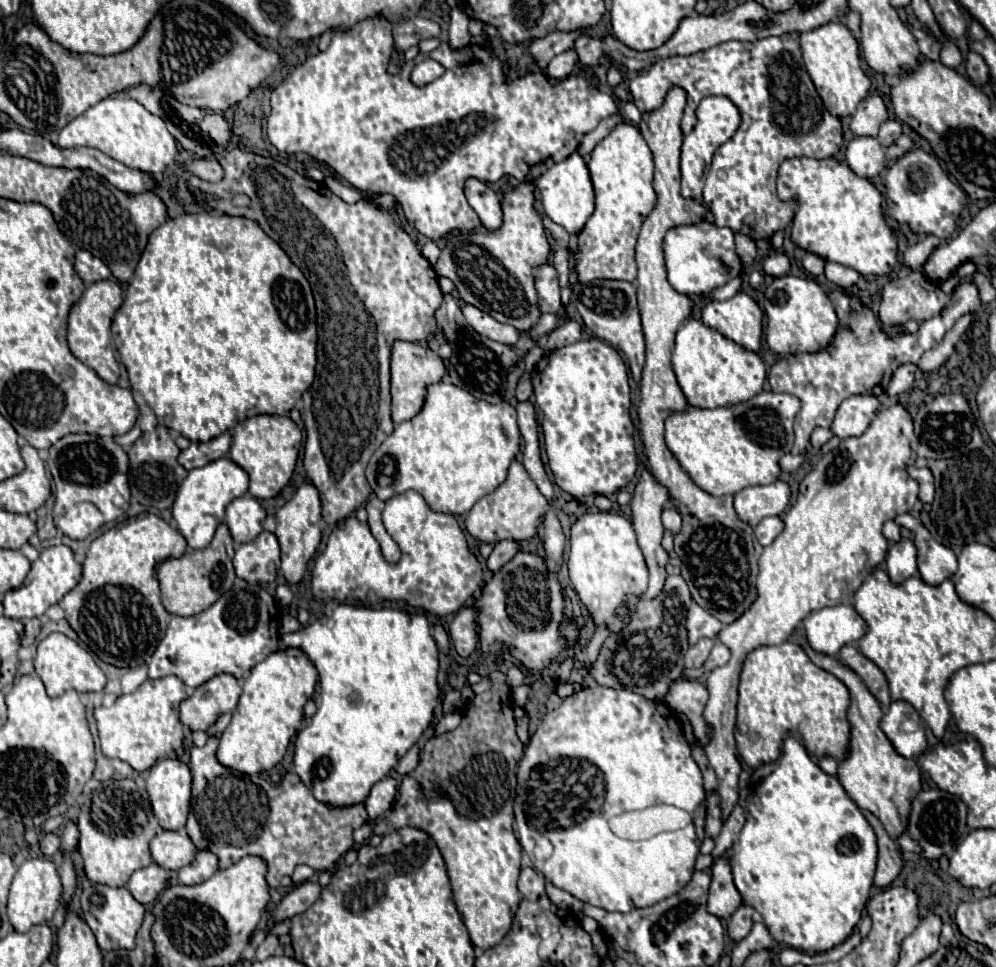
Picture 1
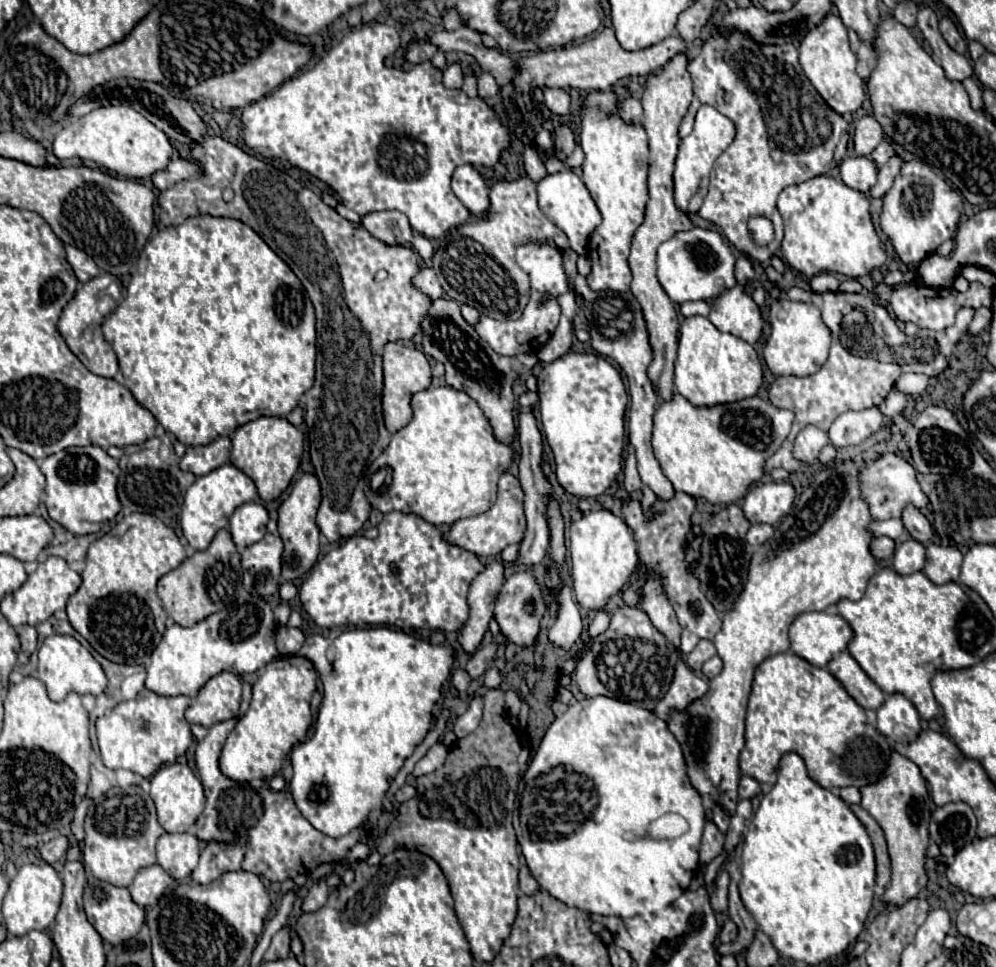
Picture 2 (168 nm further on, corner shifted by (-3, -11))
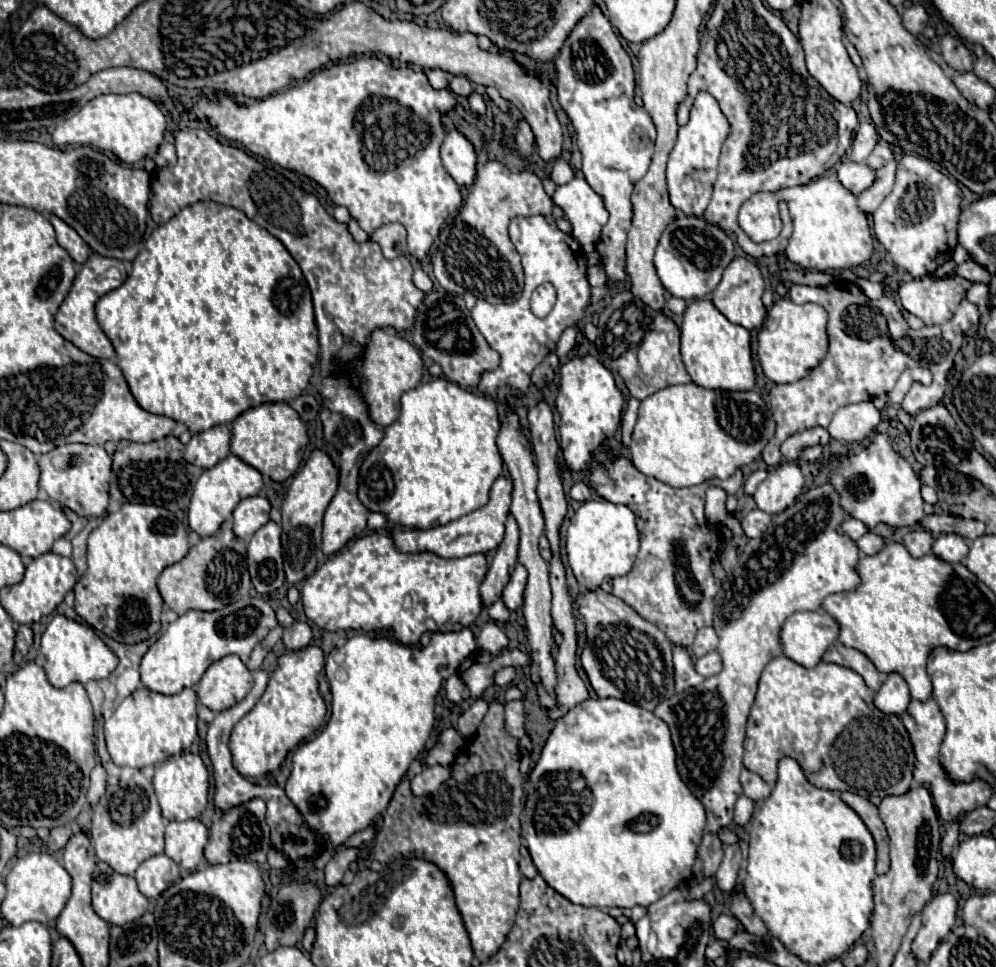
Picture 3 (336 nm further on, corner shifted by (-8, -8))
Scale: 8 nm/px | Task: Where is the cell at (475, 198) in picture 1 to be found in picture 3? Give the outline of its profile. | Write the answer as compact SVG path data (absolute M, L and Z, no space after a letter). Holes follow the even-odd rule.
M451 128L445 134L445 140L441 144L441 160L445 170L453 176L457 184L461 186L473 184L477 156L473 144L457 128Z

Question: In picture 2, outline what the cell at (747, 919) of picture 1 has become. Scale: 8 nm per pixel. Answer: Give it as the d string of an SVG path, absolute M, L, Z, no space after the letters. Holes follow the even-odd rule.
M726 919L724 927L722 927L722 931L720 931L720 941L722 941L722 943L730 943L730 941L734 941L736 937L738 937L738 927L734 927L734 921Z

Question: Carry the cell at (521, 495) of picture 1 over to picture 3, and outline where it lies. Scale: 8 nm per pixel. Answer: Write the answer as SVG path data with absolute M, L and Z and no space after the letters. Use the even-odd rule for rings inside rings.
M499 476L489 492L489 502L479 508L473 510L445 526L437 526L437 528L429 528L429 530L403 530L403 528L395 528L391 530L391 538L393 544L399 552L433 552L441 558L459 558L459 556L469 556L469 554L477 554L477 552L489 552L495 550L505 534L505 520L509 514L509 506L511 506L511 492L513 492L513 484L509 478Z

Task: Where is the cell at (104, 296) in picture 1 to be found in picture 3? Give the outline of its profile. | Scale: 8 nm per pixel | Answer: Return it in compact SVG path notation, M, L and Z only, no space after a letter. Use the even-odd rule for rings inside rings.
M97 252L89 254L87 262L81 264L81 270L77 272L75 280L73 280L73 286L69 290L69 294L65 296L63 304L59 306L57 314L55 314L55 330L65 338L69 340L71 344L75 344L79 350L87 352L89 356L95 356L95 358L113 358L115 356L115 350L113 350L113 344L109 342L109 338L103 334L103 330L99 328L97 320L95 320L95 302L107 294L109 290L117 288L123 284L121 278L109 278L105 276L105 272L109 268L117 268L117 270L123 270L123 264L115 258L107 258L107 256L99 256Z

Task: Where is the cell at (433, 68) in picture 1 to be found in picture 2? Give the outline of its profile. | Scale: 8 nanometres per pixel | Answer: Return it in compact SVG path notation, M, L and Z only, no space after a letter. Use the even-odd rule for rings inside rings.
M454 61L444 69L444 77L442 77L444 87L460 89L462 87L462 79L464 79L464 73L462 73L462 67L460 67L458 61Z

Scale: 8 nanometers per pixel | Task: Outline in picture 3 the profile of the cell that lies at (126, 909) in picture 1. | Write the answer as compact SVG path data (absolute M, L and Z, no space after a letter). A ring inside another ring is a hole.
M97 862L93 872L93 908L111 924L127 924L147 912L147 898L139 892L135 878L115 872L109 864Z

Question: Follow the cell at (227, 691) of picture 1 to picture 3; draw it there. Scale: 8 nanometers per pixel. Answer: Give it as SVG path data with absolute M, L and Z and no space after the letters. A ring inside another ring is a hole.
M223 656L213 662L197 684L199 700L213 712L231 708L251 690L253 676L239 656Z

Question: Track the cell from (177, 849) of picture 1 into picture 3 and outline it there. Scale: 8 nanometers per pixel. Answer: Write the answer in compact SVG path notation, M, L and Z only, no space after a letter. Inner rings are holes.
M199 818L169 822L165 830L165 854L185 870L195 870L207 844L207 826Z

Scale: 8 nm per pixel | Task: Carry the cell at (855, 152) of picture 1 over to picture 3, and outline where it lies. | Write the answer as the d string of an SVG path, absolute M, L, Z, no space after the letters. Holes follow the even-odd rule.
M843 160L837 168L837 178L839 182L853 194L861 194L863 190L867 190L873 180L875 180L875 172L871 168L867 168L865 164L857 164L851 160Z

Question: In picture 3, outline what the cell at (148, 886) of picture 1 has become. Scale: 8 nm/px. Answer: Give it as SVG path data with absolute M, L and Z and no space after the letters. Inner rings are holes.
M167 854L147 858L135 872L137 886L141 894L147 898L155 898L161 892L165 892L171 882L179 880L179 876L181 876L179 866Z

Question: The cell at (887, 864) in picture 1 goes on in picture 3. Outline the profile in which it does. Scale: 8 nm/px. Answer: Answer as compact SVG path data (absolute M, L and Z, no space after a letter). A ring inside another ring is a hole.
M841 792L839 798L859 814L859 818L865 822L865 826L873 834L873 840L877 844L877 874L885 874L889 870L889 836L879 818L877 806L871 804L867 798L853 792Z

